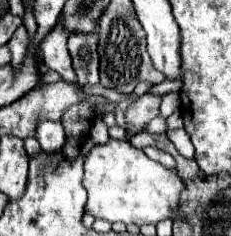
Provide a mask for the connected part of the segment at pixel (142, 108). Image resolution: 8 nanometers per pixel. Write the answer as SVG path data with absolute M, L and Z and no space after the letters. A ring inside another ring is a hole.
M146 91L134 105L130 105L130 109L126 111L126 119L132 125L132 133L142 131L142 127L158 115L160 101L162 101L162 95L154 95Z

